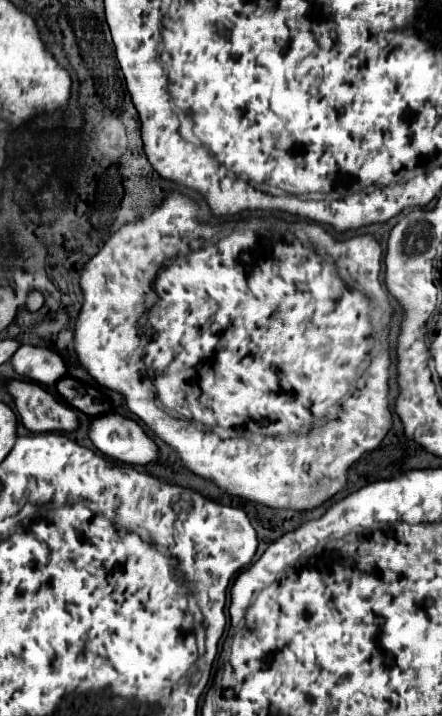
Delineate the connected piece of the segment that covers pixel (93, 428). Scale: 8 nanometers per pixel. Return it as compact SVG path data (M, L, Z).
M114 413L94 417L88 427L88 439L100 453L122 463L148 465L158 459L158 447L144 429L136 421Z

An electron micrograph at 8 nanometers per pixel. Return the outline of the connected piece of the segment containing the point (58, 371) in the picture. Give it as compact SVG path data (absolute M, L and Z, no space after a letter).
M20 345L18 351L10 359L14 371L34 383L52 387L58 377L66 375L66 365L64 359L42 347L32 347L32 345Z

